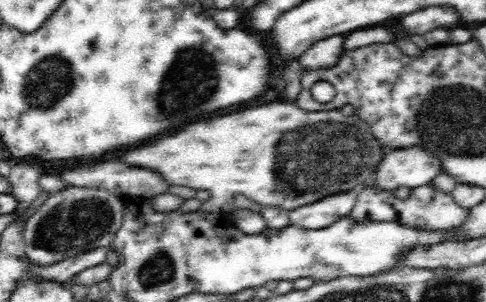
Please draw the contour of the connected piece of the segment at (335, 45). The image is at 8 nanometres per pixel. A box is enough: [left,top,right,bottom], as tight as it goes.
[299,35,344,69]

